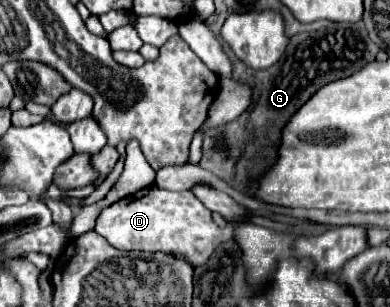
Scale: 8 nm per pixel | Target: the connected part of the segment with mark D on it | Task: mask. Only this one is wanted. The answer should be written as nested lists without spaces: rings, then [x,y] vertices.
[[[158,186],[142,188],[138,194],[126,196],[104,208],[96,218],[96,232],[120,250],[162,250],[184,256],[192,266],[204,264],[214,248],[233,235],[236,226],[227,223],[220,228],[212,220],[212,212],[192,192],[170,192]]]

